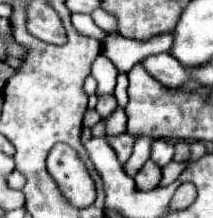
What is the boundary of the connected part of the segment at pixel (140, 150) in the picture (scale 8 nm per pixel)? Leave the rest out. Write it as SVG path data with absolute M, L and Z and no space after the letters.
M137 136L135 138L135 148L133 148L133 154L131 158L127 160L127 164L123 166L125 172L129 176L135 176L139 172L139 168L149 160L149 154L151 154L151 138L149 136Z

